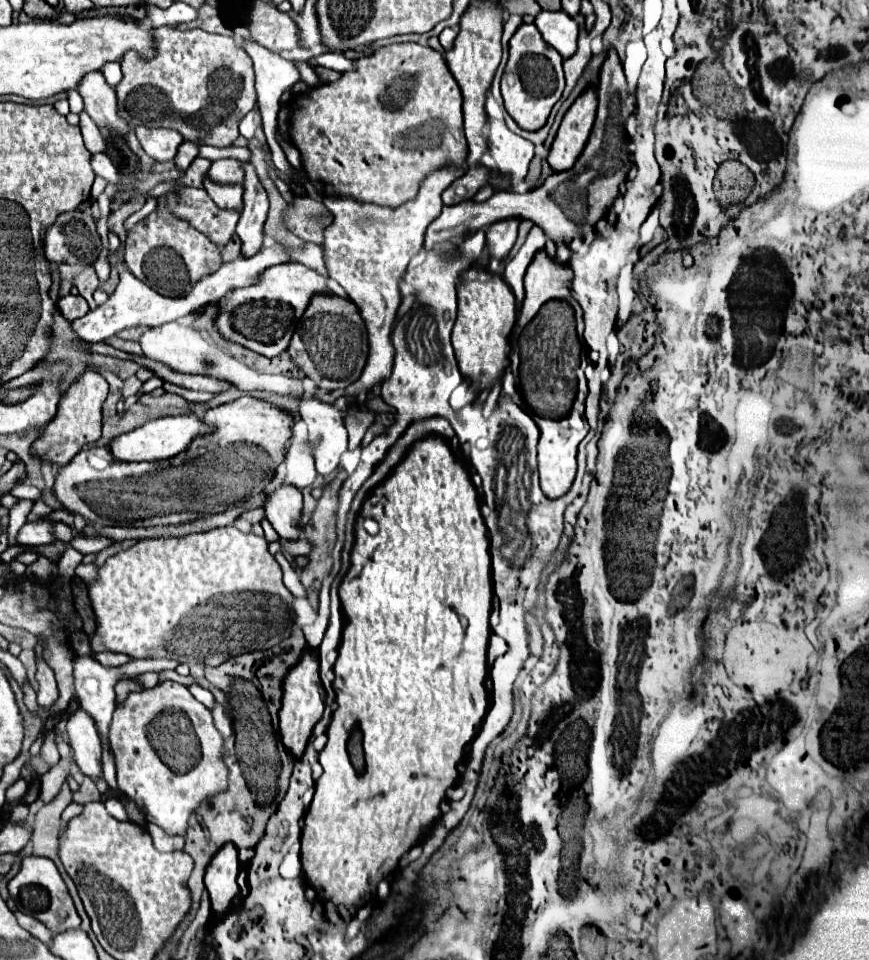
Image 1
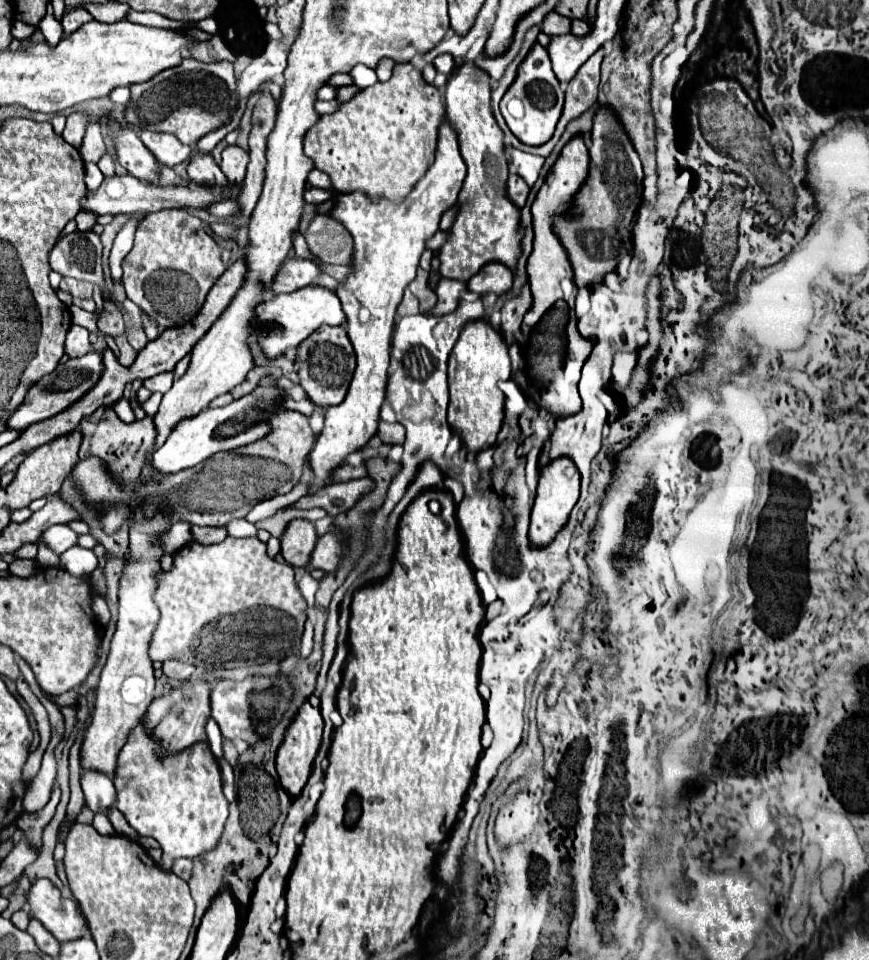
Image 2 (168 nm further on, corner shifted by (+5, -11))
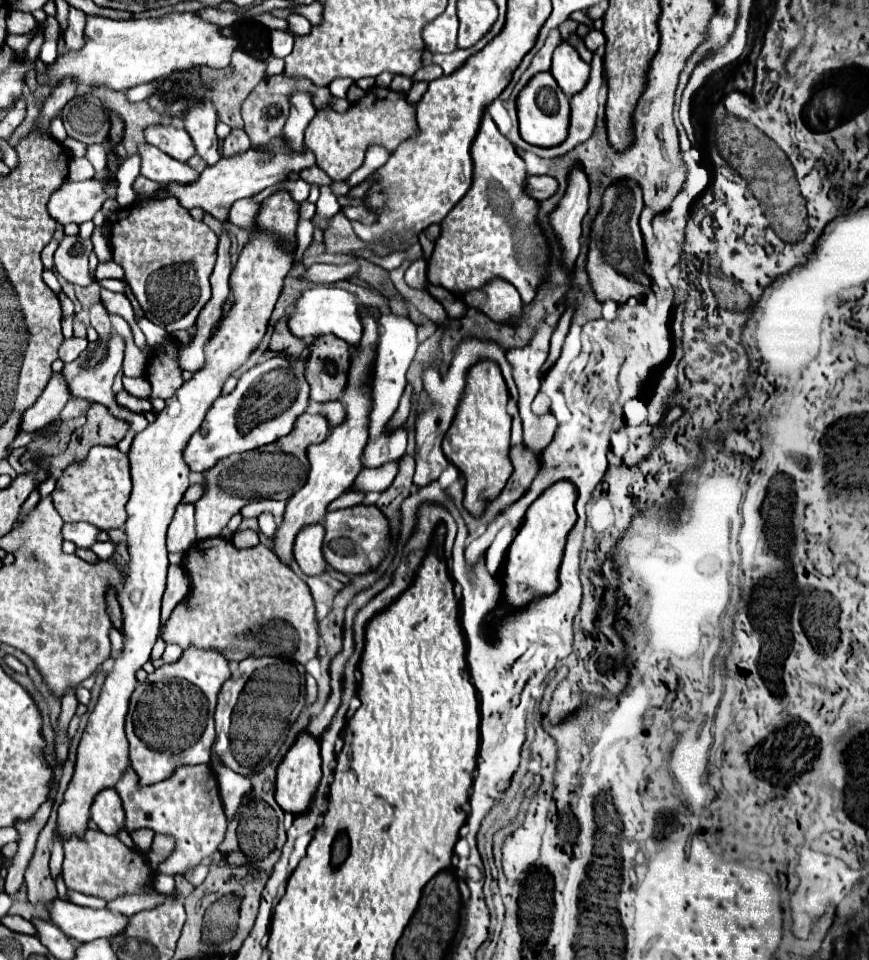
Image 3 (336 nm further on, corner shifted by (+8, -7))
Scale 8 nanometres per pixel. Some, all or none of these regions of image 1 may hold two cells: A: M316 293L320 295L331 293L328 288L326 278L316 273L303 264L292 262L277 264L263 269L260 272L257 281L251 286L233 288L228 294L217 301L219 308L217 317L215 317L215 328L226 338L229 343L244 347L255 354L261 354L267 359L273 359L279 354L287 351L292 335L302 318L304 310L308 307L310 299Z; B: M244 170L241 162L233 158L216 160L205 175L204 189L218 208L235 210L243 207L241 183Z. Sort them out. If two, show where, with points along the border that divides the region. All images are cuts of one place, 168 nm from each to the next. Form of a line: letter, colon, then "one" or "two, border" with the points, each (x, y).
A: one
B: two, border (207, 175), (218, 183), (240, 184)

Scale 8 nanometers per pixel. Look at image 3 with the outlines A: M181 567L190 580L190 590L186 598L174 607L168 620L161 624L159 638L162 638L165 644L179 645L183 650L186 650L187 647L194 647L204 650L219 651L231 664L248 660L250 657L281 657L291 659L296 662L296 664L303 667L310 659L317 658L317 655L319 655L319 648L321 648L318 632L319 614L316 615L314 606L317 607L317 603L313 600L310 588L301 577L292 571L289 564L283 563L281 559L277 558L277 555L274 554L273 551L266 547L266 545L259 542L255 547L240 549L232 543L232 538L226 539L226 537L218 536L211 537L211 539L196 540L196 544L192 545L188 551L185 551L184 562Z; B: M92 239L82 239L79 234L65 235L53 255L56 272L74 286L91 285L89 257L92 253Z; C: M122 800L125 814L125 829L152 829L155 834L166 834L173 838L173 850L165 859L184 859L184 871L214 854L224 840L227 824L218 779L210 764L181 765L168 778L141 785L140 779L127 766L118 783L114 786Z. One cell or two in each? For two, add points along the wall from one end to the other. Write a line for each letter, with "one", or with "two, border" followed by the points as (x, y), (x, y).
A: one
B: one
C: one

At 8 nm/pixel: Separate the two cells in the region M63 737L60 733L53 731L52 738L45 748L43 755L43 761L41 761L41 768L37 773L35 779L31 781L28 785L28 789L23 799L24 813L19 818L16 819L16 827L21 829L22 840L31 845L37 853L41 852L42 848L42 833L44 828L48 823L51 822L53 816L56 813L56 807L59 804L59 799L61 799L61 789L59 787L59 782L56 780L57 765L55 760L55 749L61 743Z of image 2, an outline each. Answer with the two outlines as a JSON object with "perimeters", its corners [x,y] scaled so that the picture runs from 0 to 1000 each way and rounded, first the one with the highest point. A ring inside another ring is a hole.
{"perimeters":[[[[61,761],[60,769],[52,779],[47,800],[40,811],[32,818],[32,822],[26,832],[28,846],[37,847],[45,845],[54,839],[61,818],[64,813],[66,797],[63,792],[63,780],[70,774],[72,768],[69,764]]],[[[63,813],[59,831],[56,831],[54,839],[45,845],[28,846],[26,849],[18,853],[18,861],[24,864],[24,868],[26,868],[25,875],[36,880],[43,889],[47,888],[48,868],[53,859],[61,853],[68,832],[70,832],[70,822],[67,813]]]]}

